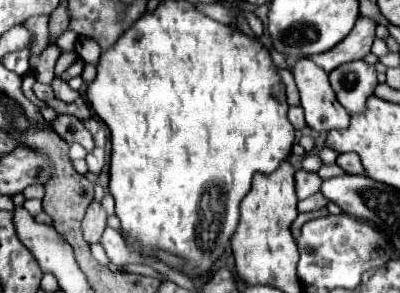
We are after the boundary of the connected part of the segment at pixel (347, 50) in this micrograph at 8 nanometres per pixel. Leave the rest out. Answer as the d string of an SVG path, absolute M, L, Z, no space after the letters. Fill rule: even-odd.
M359 16L351 34L343 42L339 42L335 50L327 50L327 54L313 54L309 60L313 60L319 68L323 68L329 74L337 66L361 60L365 54L369 54L373 38L375 38L375 22L367 16Z

